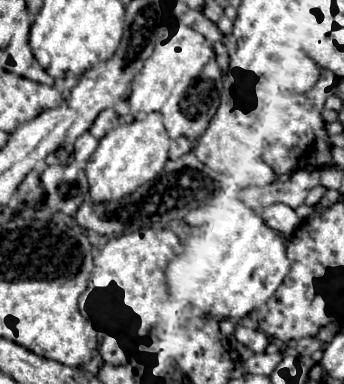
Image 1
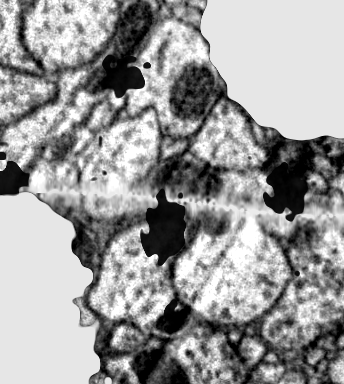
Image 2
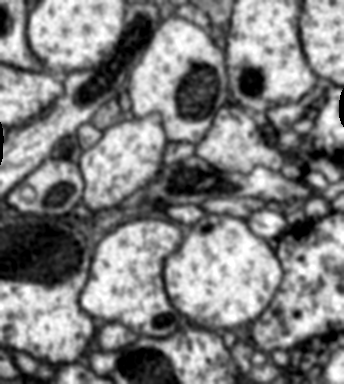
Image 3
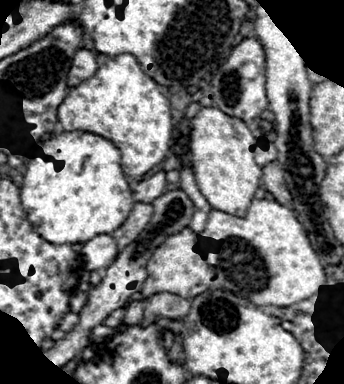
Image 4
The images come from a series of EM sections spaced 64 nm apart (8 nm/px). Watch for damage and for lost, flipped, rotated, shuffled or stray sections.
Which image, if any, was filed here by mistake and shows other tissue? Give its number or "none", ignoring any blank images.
none

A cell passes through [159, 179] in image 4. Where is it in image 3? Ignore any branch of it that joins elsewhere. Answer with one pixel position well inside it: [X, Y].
[187, 215]

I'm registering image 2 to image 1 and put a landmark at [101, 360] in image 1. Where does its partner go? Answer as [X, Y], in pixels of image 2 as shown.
[111, 353]

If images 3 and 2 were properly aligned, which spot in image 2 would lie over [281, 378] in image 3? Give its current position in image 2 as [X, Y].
[288, 378]

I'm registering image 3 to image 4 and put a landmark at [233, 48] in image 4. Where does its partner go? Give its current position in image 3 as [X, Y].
[18, 217]

